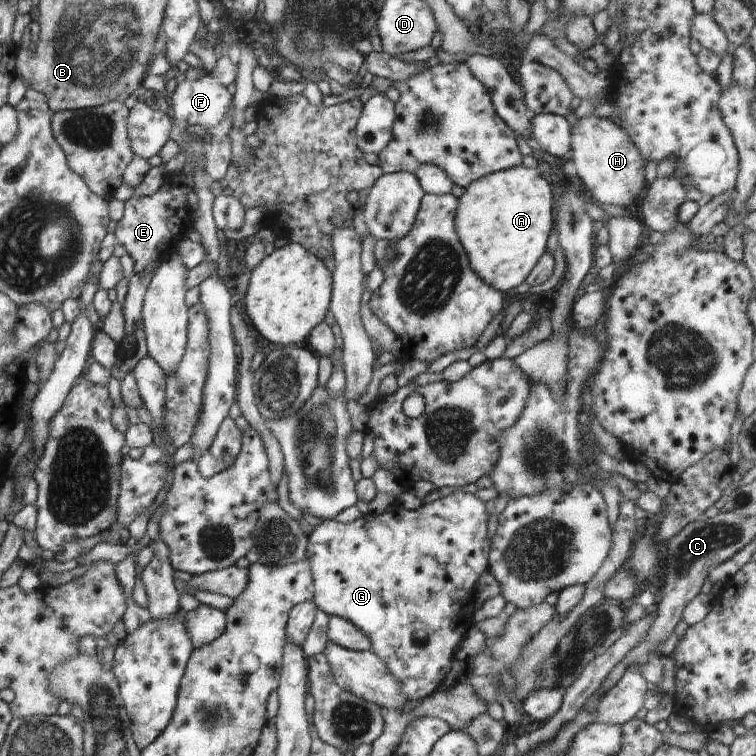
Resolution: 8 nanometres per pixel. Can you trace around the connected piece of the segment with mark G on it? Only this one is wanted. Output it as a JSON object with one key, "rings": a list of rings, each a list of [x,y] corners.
{"rings":[[[456,490],[456,492],[452,492],[452,494],[448,494],[448,496],[444,496],[444,498],[435,502],[424,502],[416,510],[406,510],[406,508],[395,503],[382,514],[369,512],[366,515],[361,515],[354,522],[348,522],[348,524],[337,522],[335,519],[325,519],[322,524],[314,528],[312,534],[308,535],[309,544],[306,556],[310,560],[312,578],[314,578],[313,602],[316,607],[328,616],[344,618],[360,628],[372,642],[371,652],[378,654],[378,658],[382,658],[386,662],[386,668],[390,670],[390,674],[394,674],[394,678],[398,678],[398,682],[402,686],[402,694],[408,696],[409,700],[426,699],[436,693],[436,690],[439,690],[446,676],[450,673],[456,652],[460,648],[460,642],[464,640],[467,632],[477,622],[477,613],[474,608],[476,583],[481,574],[489,570],[488,556],[491,550],[491,539],[488,537],[487,530],[489,514],[486,509],[485,504],[474,494]]]}

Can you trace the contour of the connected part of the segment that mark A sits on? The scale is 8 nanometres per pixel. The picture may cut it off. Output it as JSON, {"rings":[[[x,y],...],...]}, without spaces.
{"rings":[[[523,165],[490,174],[472,182],[458,198],[456,208],[456,234],[468,254],[474,272],[498,292],[508,293],[520,286],[537,266],[547,250],[547,242],[554,221],[554,194],[550,181],[543,178],[538,168]]]}

